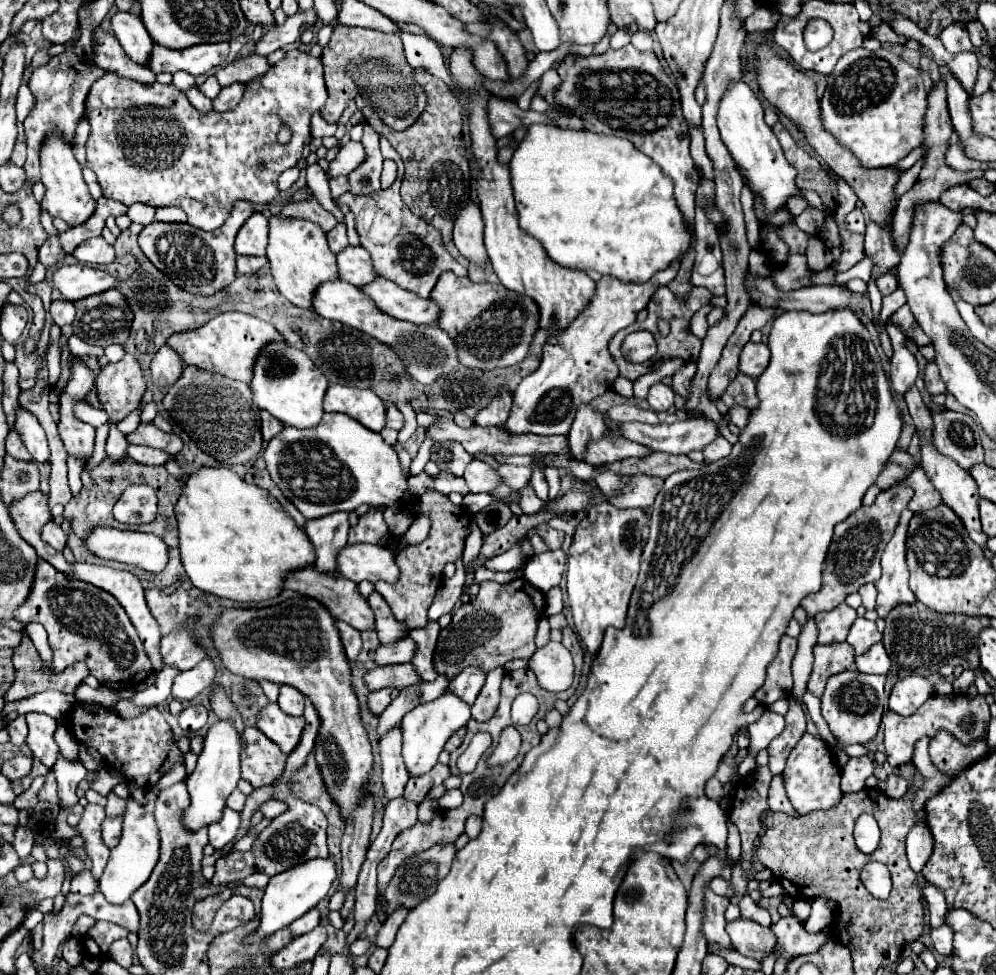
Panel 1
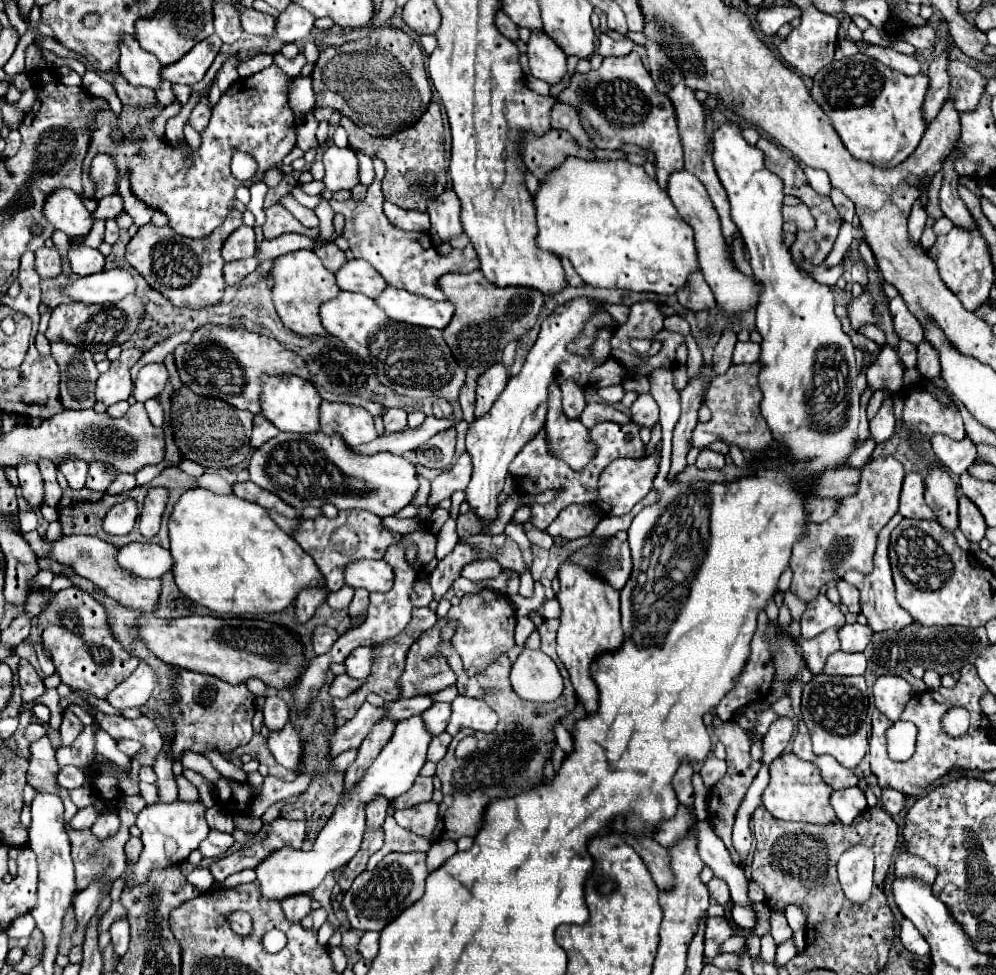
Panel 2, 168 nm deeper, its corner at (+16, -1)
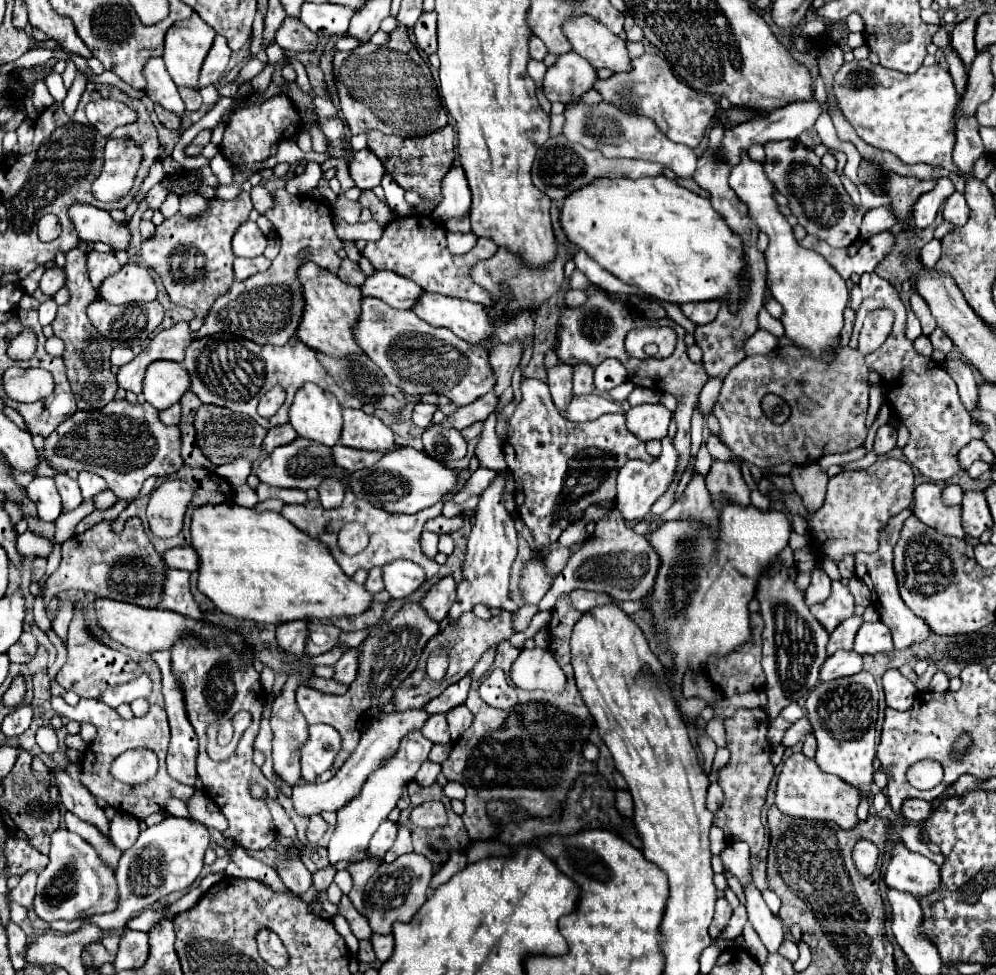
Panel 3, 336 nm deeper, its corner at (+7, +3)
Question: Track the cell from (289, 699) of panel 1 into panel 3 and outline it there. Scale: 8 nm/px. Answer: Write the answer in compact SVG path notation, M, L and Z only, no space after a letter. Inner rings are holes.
M291 675L283 685L281 693L273 701L273 715L271 715L271 729L273 729L273 769L293 787L301 777L299 771L299 747L307 739L307 723L295 703L295 689L299 687L299 677Z

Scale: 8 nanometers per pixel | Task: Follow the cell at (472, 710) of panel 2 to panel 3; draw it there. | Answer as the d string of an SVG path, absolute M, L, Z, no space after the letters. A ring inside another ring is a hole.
M457 705L447 713L447 721L449 721L449 729L451 729L451 739L457 741L473 723L475 715L469 711L467 705Z

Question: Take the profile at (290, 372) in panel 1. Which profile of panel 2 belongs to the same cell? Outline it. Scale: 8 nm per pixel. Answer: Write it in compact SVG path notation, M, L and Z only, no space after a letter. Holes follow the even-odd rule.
M280 375L280 377L262 377L262 415L272 421L280 431L288 433L318 433L320 431L320 403L316 387L296 375Z

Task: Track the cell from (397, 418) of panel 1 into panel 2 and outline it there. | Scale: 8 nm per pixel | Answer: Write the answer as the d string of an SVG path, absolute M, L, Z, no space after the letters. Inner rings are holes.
M386 409L384 411L386 433L398 433L408 427L408 413L404 409Z

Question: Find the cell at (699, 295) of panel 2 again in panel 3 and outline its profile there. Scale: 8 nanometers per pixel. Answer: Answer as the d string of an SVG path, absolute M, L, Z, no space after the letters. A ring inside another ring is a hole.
M699 301L699 303L683 303L681 311L695 325L705 325L717 317L719 301Z

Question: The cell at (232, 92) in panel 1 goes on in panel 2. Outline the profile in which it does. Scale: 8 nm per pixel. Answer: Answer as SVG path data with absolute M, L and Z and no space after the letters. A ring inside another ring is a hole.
M202 97L200 103L194 107L194 111L192 111L192 115L190 115L190 125L192 125L192 129L196 129L196 131L200 133L200 131L204 131L204 127L208 125L208 121L210 121L208 99Z

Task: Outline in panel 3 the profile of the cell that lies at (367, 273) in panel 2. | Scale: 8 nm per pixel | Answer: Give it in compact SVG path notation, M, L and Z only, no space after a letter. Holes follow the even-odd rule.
M375 271L359 289L365 297L377 297L395 309L411 309L413 299L421 295L421 287L417 287L417 283L393 271Z

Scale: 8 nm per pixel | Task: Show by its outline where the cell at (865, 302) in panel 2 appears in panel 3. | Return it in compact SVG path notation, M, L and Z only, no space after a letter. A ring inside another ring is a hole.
M863 273L859 287L863 289L863 303L857 311L855 329L853 329L849 347L857 349L859 331L861 331L861 325L863 325L863 319L867 317L867 313L881 309L881 307L887 307L889 311L893 311L895 323L893 323L889 337L877 351L873 351L865 357L865 363L867 367L881 373L883 385L887 387L885 389L887 403L891 403L891 409L897 413L897 417L911 431L911 437L907 441L907 445L903 447L903 455L907 457L907 461L915 469L919 469L921 475L925 475L933 481L947 481L949 477L953 477L959 471L957 451L961 447L965 447L965 443L971 441L971 435L969 435L971 415L963 407L959 393L957 393L957 385L951 379L951 375L941 367L933 367L931 359L917 355L917 351L913 349L913 343L905 339L907 313L899 299L899 293L893 289L893 285L885 279L881 279L877 273Z

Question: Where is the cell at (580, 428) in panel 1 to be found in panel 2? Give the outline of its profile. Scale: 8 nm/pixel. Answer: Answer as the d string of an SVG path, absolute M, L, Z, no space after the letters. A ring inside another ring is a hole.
M570 379L564 381L560 385L562 389L562 407L564 407L564 413L572 419L576 419L580 415L580 411L584 409L586 401L584 401L584 389L578 385L578 383L572 383Z

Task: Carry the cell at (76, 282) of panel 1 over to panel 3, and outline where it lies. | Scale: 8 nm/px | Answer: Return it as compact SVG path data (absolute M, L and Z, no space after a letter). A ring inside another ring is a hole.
M127 263L115 275L103 279L99 297L111 305L147 303L157 297L157 287L151 273L145 267Z

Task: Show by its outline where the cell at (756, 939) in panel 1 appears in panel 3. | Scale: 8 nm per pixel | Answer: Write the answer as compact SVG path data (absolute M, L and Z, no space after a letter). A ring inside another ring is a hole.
M719 897L717 903L715 903L715 917L713 917L713 923L711 923L711 927L709 927L709 935L711 935L713 941L721 935L723 927L729 923L731 915L733 915L733 911L731 911L731 907L727 905L725 897Z

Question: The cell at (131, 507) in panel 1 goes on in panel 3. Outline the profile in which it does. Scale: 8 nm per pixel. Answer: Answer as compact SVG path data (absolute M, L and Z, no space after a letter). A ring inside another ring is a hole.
M139 517L127 519L121 533L113 533L109 521L101 521L89 531L73 535L61 545L61 563L43 587L43 603L47 605L51 599L55 599L61 589L83 589L105 599L157 607L163 571L165 563L161 563L161 555L153 549L149 537L145 535Z

